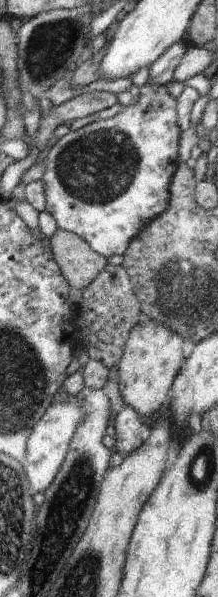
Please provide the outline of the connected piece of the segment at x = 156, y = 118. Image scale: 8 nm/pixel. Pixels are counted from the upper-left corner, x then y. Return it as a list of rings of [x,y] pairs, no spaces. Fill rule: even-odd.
[[[150,79],[139,87],[139,98],[133,104],[123,106],[114,116],[105,120],[88,124],[77,131],[68,132],[60,138],[46,155],[46,171],[42,177],[45,189],[46,207],[60,230],[74,233],[81,237],[90,247],[105,258],[111,255],[123,255],[130,242],[154,219],[162,215],[168,208],[171,200],[170,184],[175,171],[177,170],[178,160],[178,141],[180,141],[181,129],[177,122],[177,99],[170,95],[166,84],[154,85]]]

